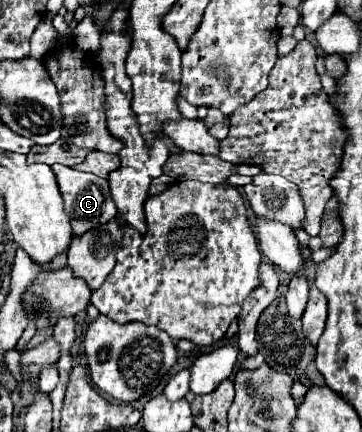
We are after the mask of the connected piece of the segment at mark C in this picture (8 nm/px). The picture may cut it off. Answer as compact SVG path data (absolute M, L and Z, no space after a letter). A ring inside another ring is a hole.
M54 164L52 166L54 174L56 174L56 180L58 180L58 186L60 186L60 192L64 196L64 202L66 202L66 212L72 220L72 232L76 236L116 218L116 204L114 200L110 198L110 190L108 190L108 182L102 180L102 178L96 178L92 174L86 174L86 172L78 172L74 168L68 168L68 166L62 166L62 164Z

